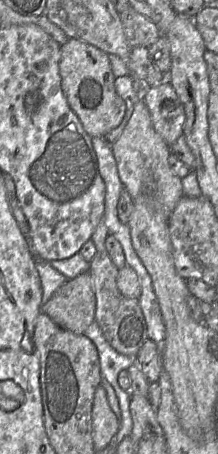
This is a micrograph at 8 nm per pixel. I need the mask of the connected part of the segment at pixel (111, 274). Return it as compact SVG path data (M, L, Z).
M102 218L90 239L96 247L95 256L90 261L89 271L96 296L95 321L99 324L103 336L112 348L120 354L136 357L148 340L147 325L139 305L139 299L125 297L117 287L118 268L113 264L105 245L109 235Z

